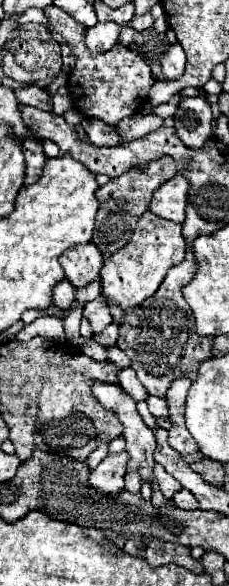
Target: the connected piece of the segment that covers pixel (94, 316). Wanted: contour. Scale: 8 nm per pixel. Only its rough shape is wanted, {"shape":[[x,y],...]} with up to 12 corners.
{"shape":[[106,299],[90,301],[84,307],[94,333],[112,323]]}

